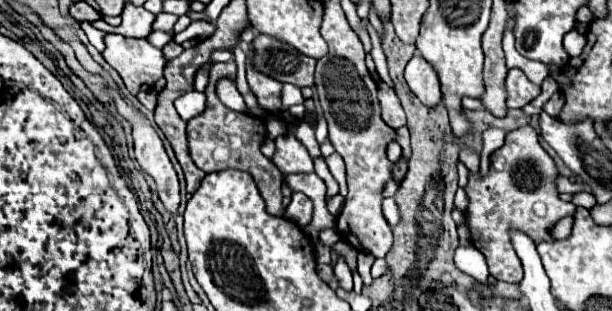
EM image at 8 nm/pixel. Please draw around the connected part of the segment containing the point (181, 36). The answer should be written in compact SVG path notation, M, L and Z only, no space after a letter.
M193 21L185 31L181 31L181 33L177 33L175 37L173 37L173 41L177 41L179 45L183 43L183 41L187 41L187 39L193 39L193 37L203 37L203 35L213 35L213 31L215 31L215 25L213 23L205 23L205 21Z

